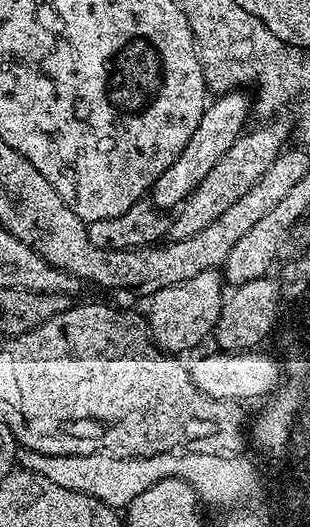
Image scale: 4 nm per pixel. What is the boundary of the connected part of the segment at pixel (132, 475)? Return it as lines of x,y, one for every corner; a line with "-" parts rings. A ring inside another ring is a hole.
18,448
16,464
22,469
29,469
33,473
38,473
47,479
51,479
51,483
59,483
59,487
67,487
67,491
91,495
95,499
102,501
105,505
109,505
112,509
121,511
130,505
136,496
142,495
143,491
147,491
153,484
157,484
161,480
171,480
173,477
177,477
179,480
183,480
187,482
187,484
193,486
194,489
197,490
199,497
210,497
213,501
233,501
237,496
246,494
247,491
250,491
254,482
253,472
250,472
250,469
246,467
237,467
234,461
234,456
220,457
219,455
203,455
202,453
160,453
159,455
151,455
150,457
113,457
110,453
92,453
91,455
43,455
42,453
31,451
30,449

